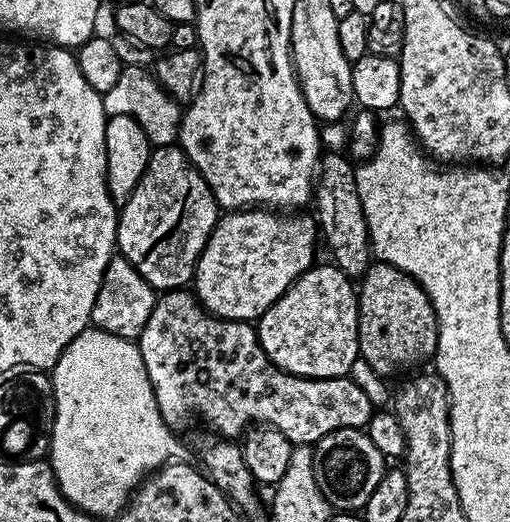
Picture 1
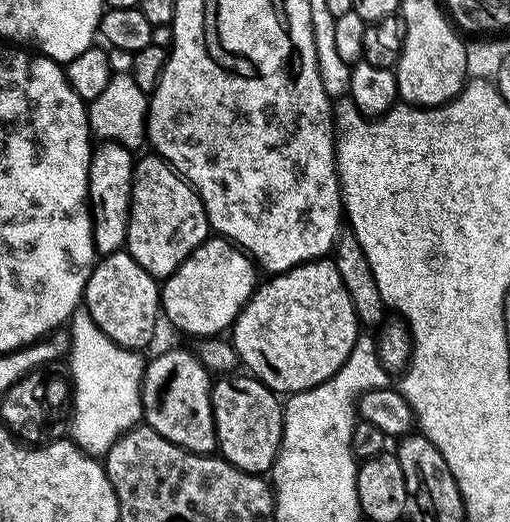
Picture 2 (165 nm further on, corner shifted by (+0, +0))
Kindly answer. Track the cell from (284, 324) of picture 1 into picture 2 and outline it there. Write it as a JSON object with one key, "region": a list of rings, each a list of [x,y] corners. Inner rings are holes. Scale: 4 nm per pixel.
{"region":[[[321,258],[277,272],[265,284],[263,281],[232,323],[230,343],[236,350],[239,363],[245,364],[251,375],[277,394],[291,394],[317,388],[329,380],[350,356],[357,335],[358,321],[350,294],[346,294],[346,286],[342,286],[342,274],[338,274],[331,259]]]}

